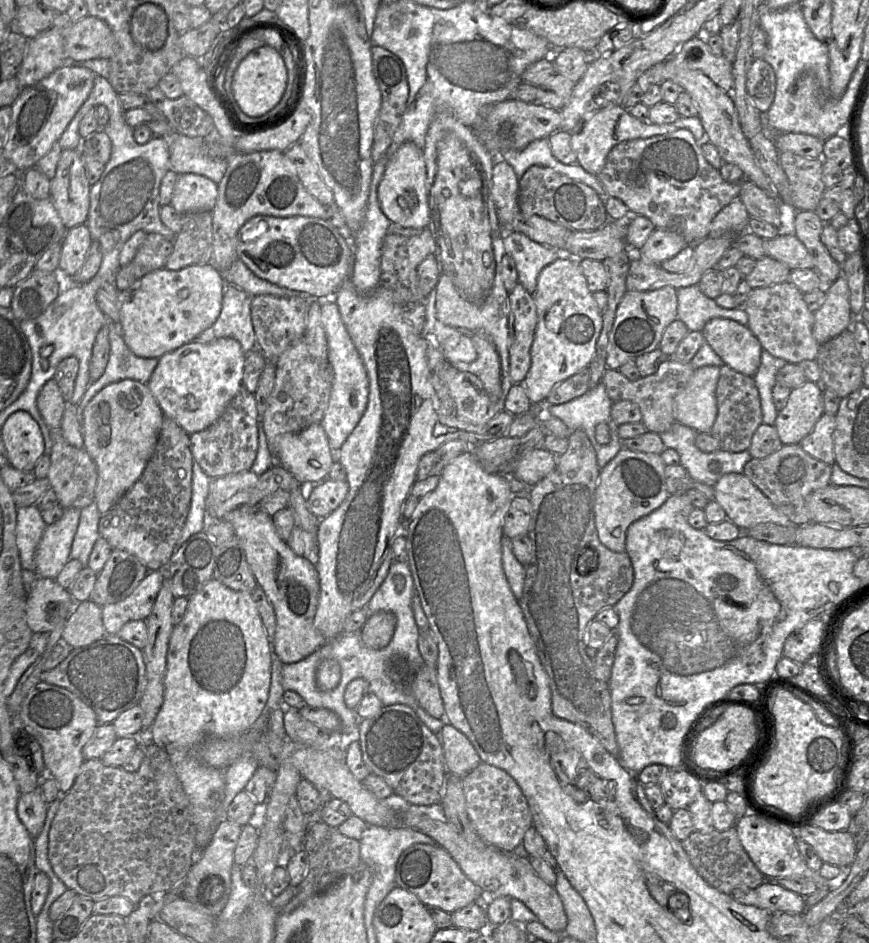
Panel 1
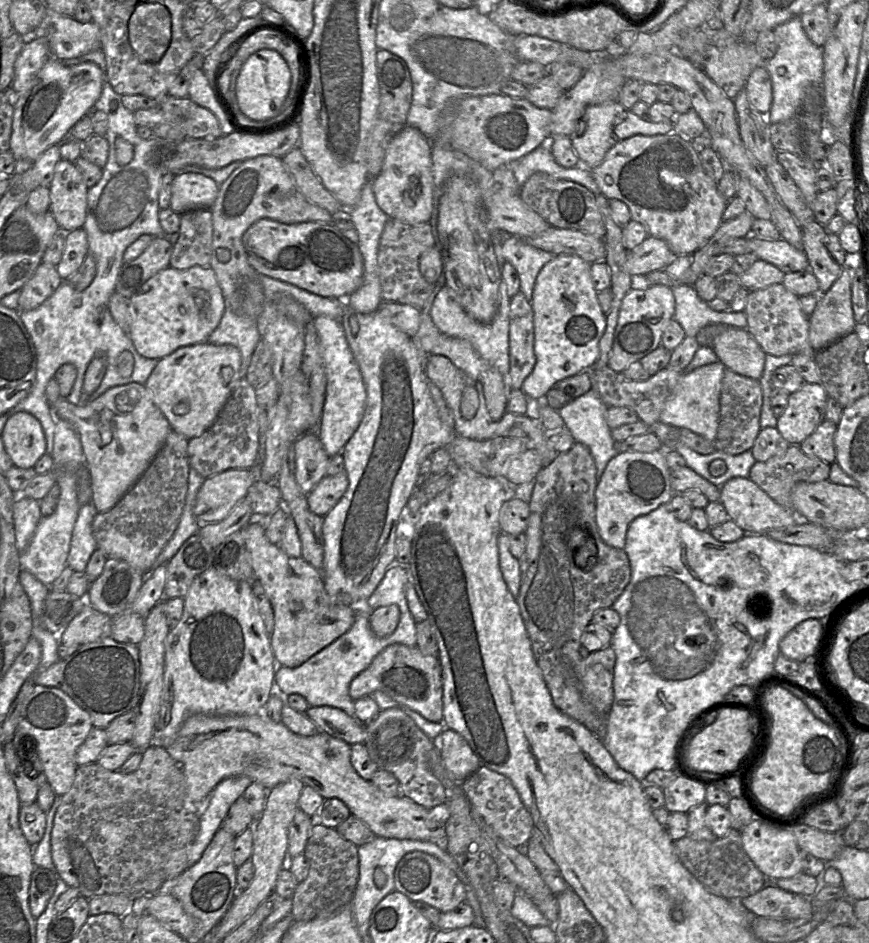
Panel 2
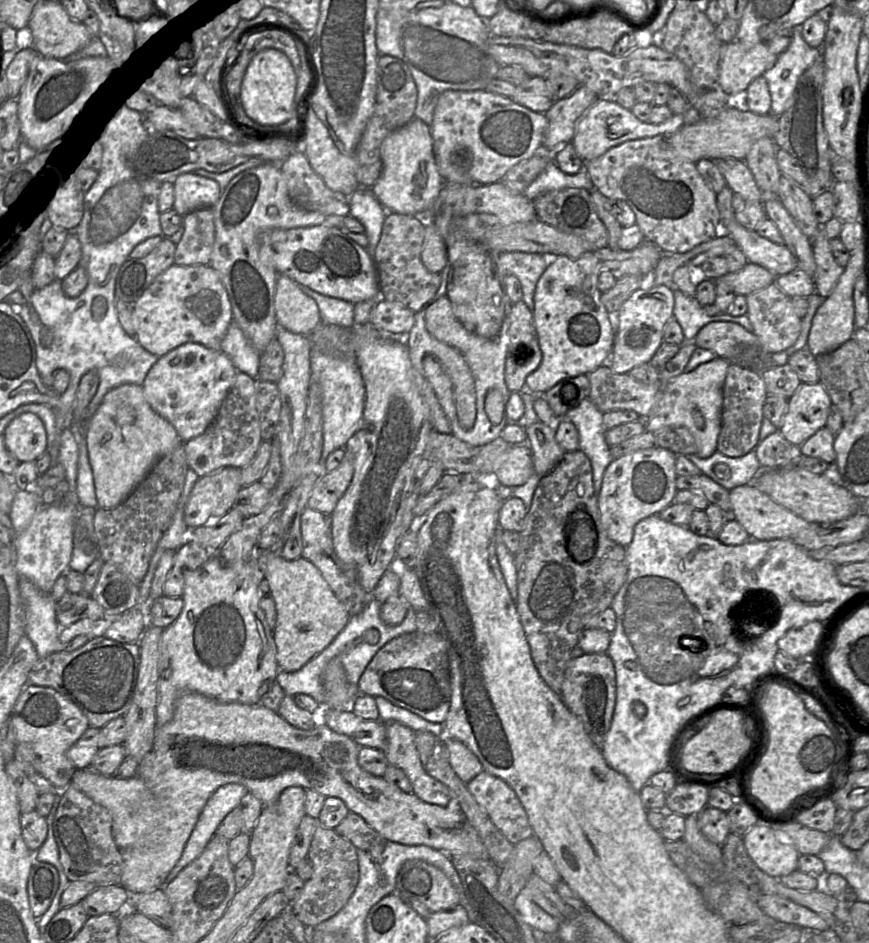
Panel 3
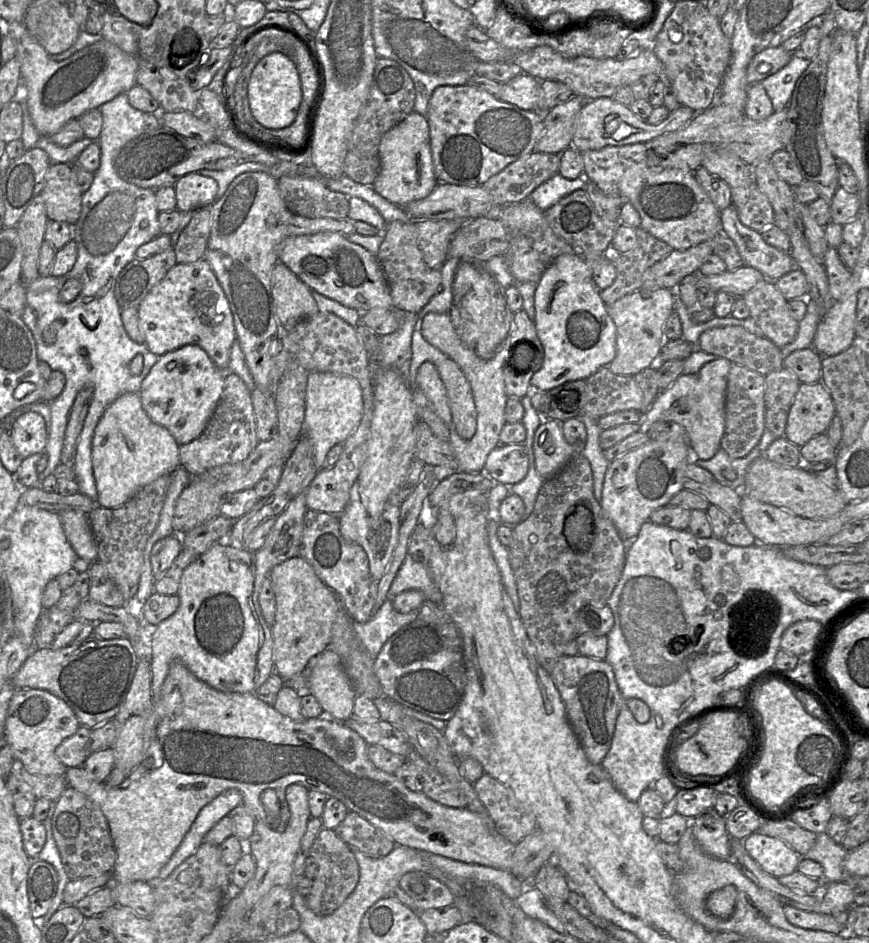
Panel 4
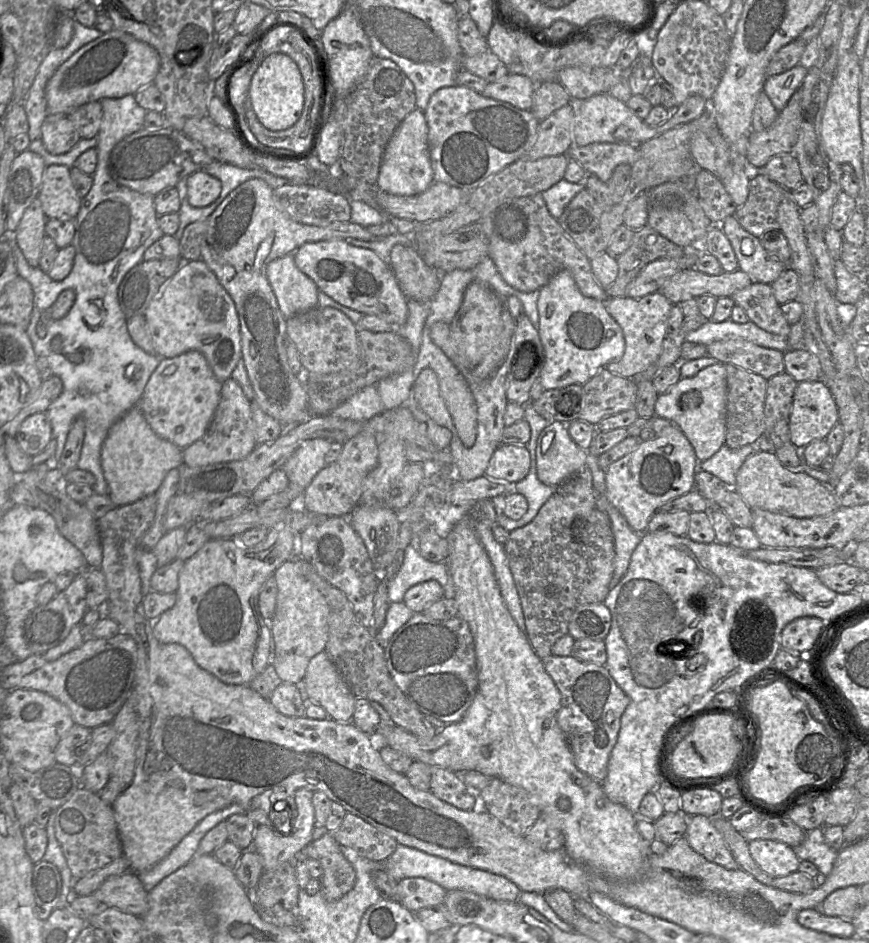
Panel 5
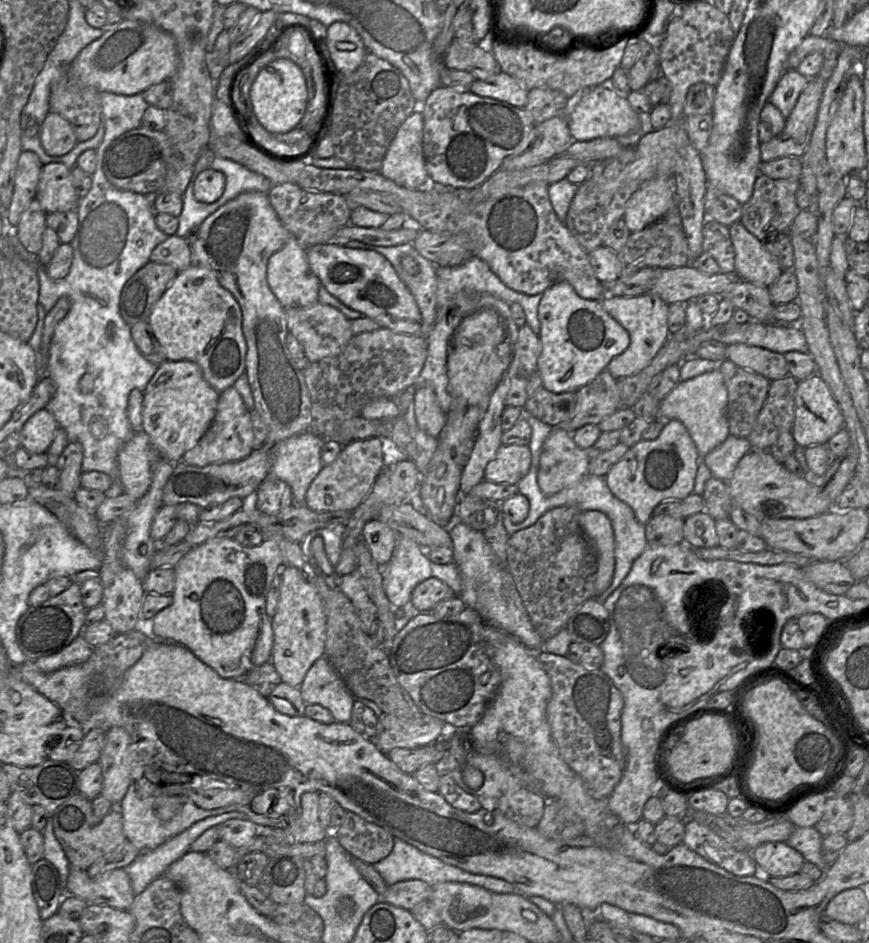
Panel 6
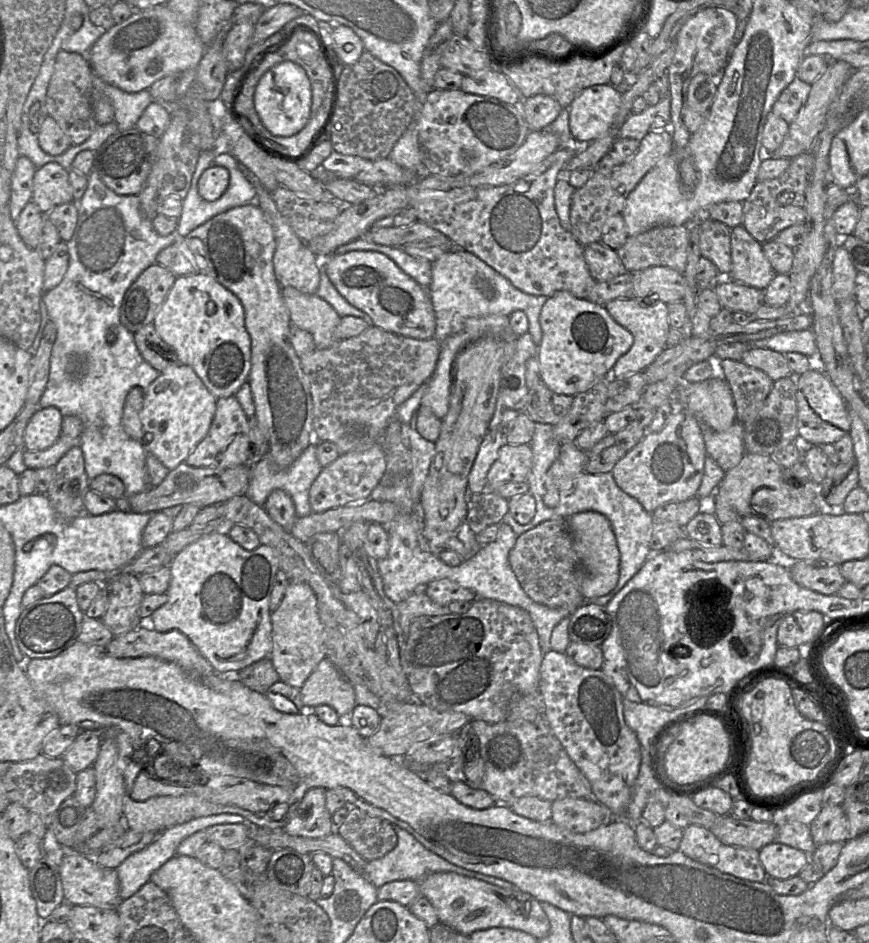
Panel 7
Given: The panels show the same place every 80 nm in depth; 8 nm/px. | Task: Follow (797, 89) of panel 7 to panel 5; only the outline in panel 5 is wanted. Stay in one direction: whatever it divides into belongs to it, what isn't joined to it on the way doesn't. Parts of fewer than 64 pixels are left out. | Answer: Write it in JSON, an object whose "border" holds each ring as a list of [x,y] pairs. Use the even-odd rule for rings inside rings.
{"border":[[[798,64],[786,72],[766,79],[763,90],[778,112],[781,112],[786,107],[807,73],[808,69]]]}

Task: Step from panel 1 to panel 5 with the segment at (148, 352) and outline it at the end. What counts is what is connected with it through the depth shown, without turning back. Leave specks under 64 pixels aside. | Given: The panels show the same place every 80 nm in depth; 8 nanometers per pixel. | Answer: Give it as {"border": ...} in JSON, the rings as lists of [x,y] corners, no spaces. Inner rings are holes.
{"border":[[[201,259],[183,262],[151,301],[144,317],[152,338],[154,355],[160,358],[199,351],[221,382],[231,377],[242,360],[240,322],[235,303]]]}

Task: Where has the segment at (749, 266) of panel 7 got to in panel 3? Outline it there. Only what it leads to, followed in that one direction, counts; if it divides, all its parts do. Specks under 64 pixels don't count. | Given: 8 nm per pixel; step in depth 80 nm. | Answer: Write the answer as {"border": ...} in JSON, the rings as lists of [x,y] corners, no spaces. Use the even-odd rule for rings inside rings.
{"border":[[[728,186],[717,194],[720,230],[735,241],[749,263],[766,268],[776,277],[798,269],[797,260],[785,244],[773,243],[757,232],[746,229],[736,220],[732,207],[733,194]]]}

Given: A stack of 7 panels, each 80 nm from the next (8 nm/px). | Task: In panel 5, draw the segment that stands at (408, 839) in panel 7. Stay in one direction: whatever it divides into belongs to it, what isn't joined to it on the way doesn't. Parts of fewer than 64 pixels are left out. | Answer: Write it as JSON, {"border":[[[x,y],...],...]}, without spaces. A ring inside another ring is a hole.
{"border":[[[401,844],[397,845],[396,851],[384,862],[384,871],[397,882],[405,878],[421,877],[437,883],[446,891],[463,890],[499,901],[516,902],[521,894],[521,890],[513,882],[501,875],[459,865]]]}

